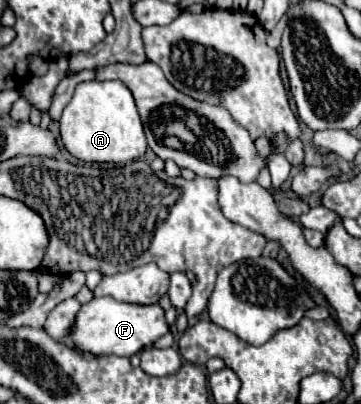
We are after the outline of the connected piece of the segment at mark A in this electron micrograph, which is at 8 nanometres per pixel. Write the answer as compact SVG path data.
M121 81L79 83L59 123L65 149L81 163L129 163L145 155L143 125L133 95Z

